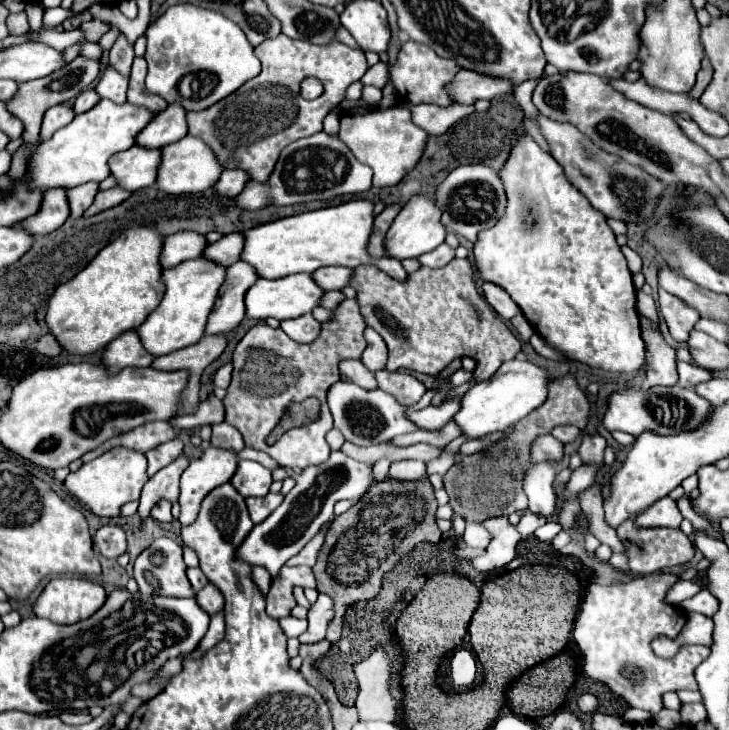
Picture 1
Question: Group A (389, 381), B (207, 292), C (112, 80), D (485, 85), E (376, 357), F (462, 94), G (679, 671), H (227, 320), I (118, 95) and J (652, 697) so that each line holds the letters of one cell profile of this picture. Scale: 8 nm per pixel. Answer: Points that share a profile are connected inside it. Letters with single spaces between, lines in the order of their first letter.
A
B
C I
D F
E
G J
H

